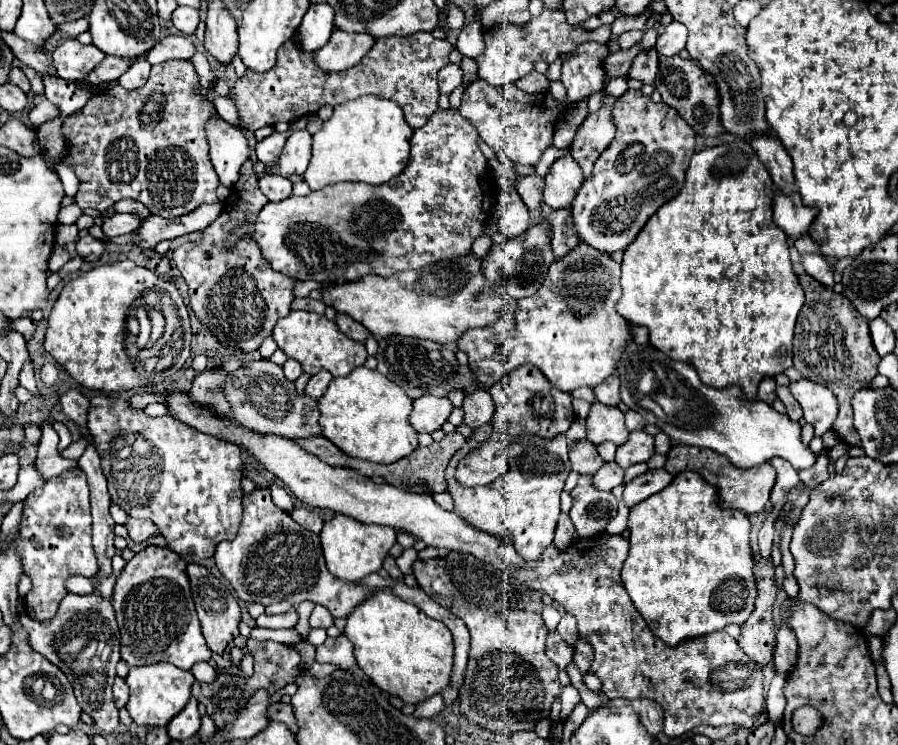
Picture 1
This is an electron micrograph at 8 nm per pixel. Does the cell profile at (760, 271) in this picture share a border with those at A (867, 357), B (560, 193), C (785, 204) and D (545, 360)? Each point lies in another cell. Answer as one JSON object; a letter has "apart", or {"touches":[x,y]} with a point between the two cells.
{"A":{"touches":[797,317]},"B":"apart","C":{"touches":[772,215]},"D":{"touches":[619,299]}}

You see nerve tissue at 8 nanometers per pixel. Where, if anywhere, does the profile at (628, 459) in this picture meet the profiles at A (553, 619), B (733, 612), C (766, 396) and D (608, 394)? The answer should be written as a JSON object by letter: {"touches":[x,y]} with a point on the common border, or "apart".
{"A":"apart","B":"apart","C":"apart","D":"apart"}

